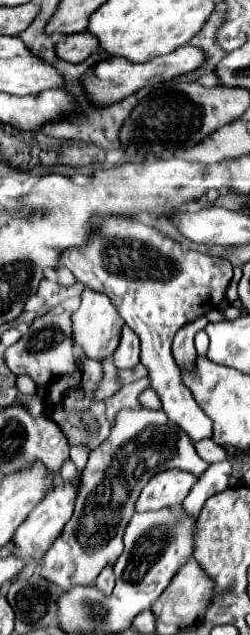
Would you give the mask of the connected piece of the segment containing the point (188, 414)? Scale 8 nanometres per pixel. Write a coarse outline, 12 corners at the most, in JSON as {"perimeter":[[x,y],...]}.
{"perimeter":[[97,216],[61,254],[141,338],[163,412],[211,438],[171,356],[217,308],[231,262],[135,216]]}

